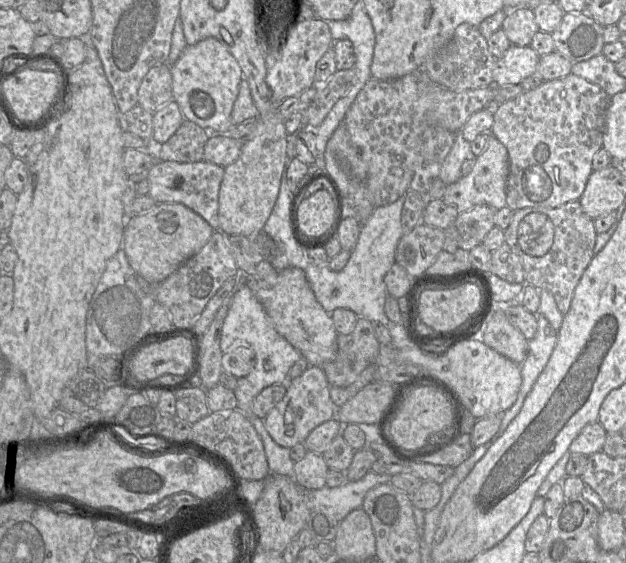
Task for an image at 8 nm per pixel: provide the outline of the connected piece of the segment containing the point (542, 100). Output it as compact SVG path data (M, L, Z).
M574 74L545 81L538 87L500 104L490 133L507 149L509 175L506 204L516 211L529 207L556 208L579 200L593 172L592 160L603 147L605 114L610 97L597 84Z

